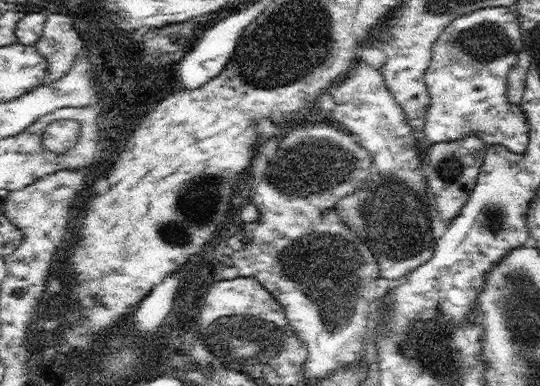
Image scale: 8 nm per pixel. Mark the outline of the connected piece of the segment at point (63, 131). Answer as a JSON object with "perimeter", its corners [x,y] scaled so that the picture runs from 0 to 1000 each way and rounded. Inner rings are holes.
{"perimeter":[[[106,313],[106,319],[94,319],[83,345],[80,345],[80,360],[83,360],[83,381],[91,391],[98,391],[102,402],[120,402],[124,391],[139,386],[154,355],[154,339],[150,339],[150,319],[146,313]]]}

